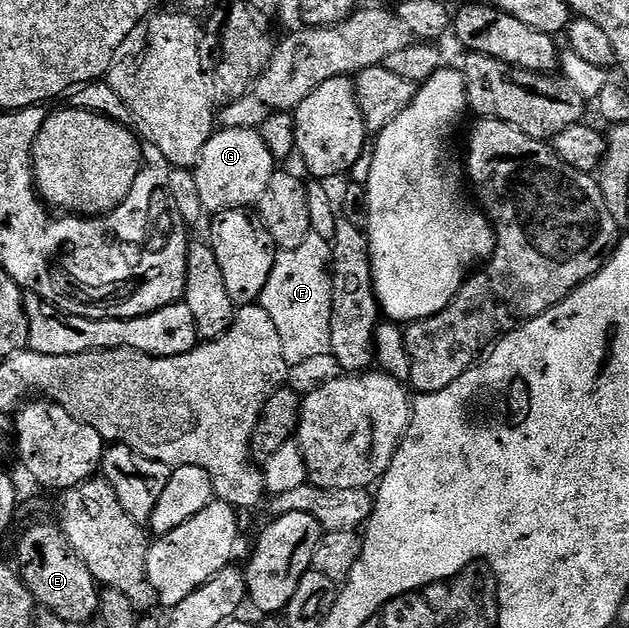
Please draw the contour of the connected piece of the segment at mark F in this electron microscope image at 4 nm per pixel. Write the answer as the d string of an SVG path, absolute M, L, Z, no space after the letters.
M314 232L295 250L277 252L270 278L259 301L271 315L283 343L284 362L293 367L308 358L330 353L331 302L333 301L332 245Z

